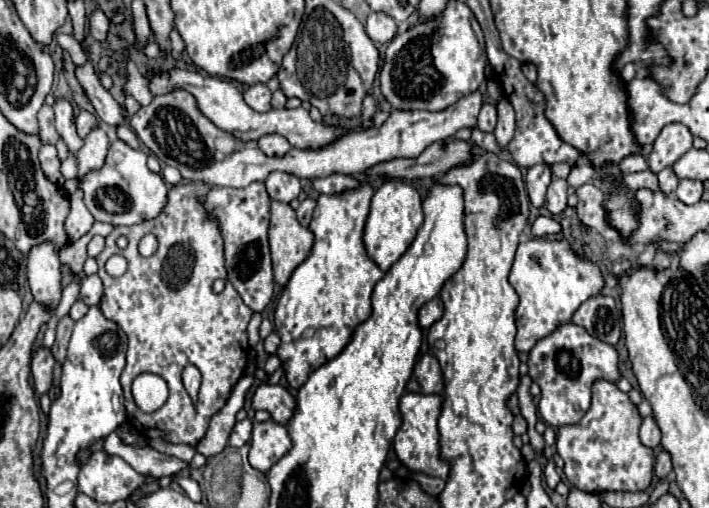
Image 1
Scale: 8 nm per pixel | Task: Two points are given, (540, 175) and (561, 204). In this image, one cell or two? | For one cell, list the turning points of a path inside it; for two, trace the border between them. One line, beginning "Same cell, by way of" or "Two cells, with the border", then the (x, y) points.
Two cells, with the border (545, 207), (545, 196), (547, 193), (547, 188), (549, 187), (549, 184), (551, 183), (553, 176)

